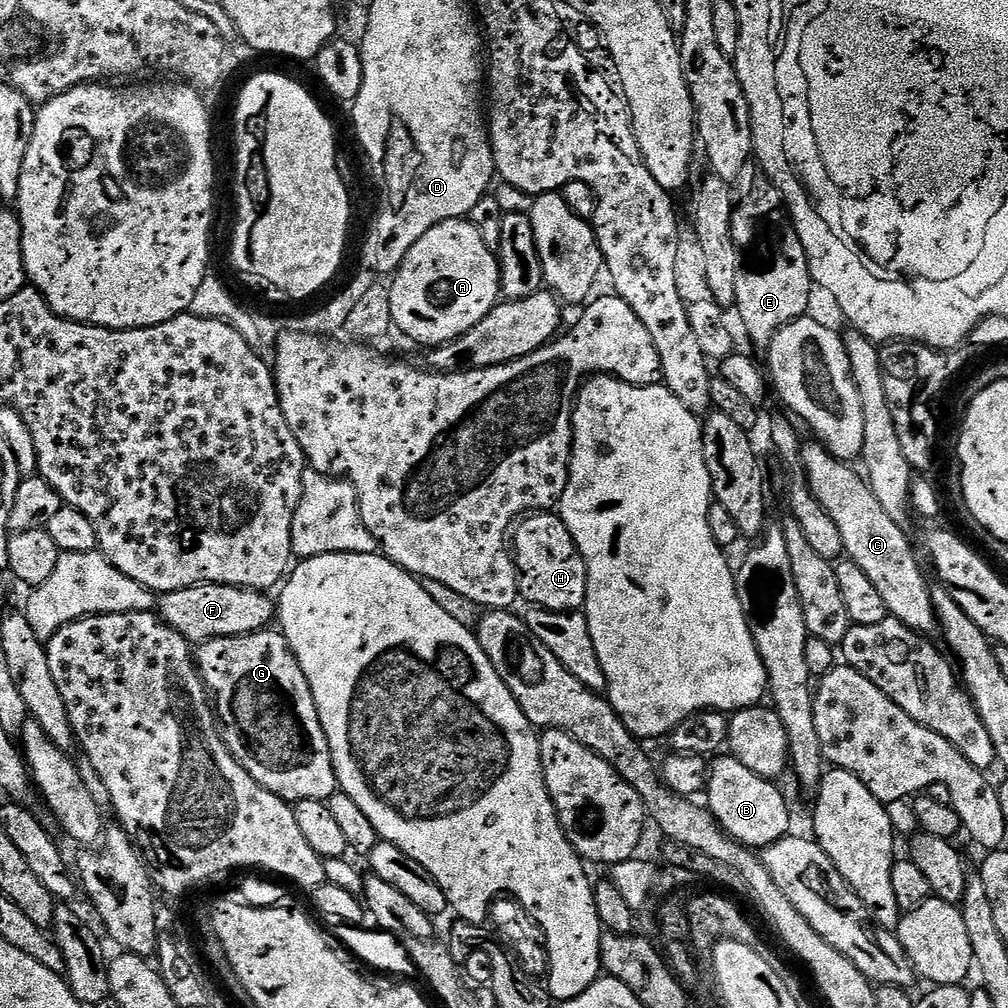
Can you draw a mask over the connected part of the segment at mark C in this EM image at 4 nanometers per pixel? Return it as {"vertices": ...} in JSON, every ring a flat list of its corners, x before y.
{"vertices":[[819,442,805,443,802,448,802,467,805,476,808,478,808,484,812,487,812,493,826,506,826,514,834,518,834,523,838,525,838,530,842,533,842,542,847,559,852,560,862,570,866,570,866,578,874,582,878,589,878,594,882,594,882,602,886,602,888,614,891,619,900,620,908,628,921,634,932,634,937,631,936,611,932,609,932,594,930,584,924,581,924,572,920,569,920,564,916,561,916,552,912,549,912,544,908,541,908,532,899,528,882,510,882,505,878,503,878,498,874,498,872,489,869,488,867,479,855,467,849,466,845,461,835,460,829,454,828,449]]}

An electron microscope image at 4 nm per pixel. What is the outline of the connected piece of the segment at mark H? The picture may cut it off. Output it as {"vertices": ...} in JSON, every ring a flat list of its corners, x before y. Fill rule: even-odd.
{"vertices":[[545,510,525,515,515,525,510,547,516,558,520,578,520,596,529,605,546,610,574,612,584,607,588,593,588,567,570,534,555,511]]}

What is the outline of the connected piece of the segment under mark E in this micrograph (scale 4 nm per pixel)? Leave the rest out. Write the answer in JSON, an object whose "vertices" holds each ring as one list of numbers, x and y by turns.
{"vertices":[[771,182,763,183,754,185,741,200,739,197,738,203,732,209,732,237,736,249,740,252,734,312,740,315,740,320,744,323,745,334,760,347,760,350,767,349,768,343,782,326,786,326,791,320,796,320,809,311,808,303,812,300,812,292,814,293,806,250,798,238,796,227,784,209,784,197]]}

